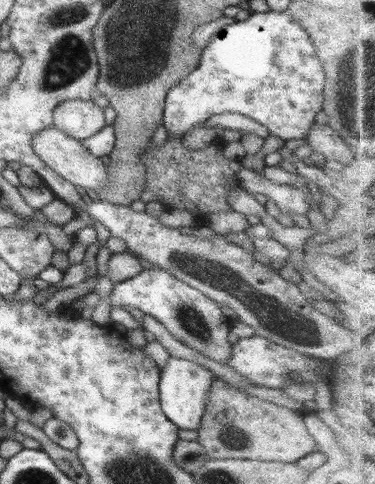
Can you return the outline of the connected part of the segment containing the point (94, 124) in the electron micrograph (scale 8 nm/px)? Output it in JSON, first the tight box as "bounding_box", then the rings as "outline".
{"bounding_box":[54,100,106,142],"outline":[[[66,100],[60,103],[54,110],[54,127],[80,142],[98,133],[106,125],[104,109],[92,100]]]}

